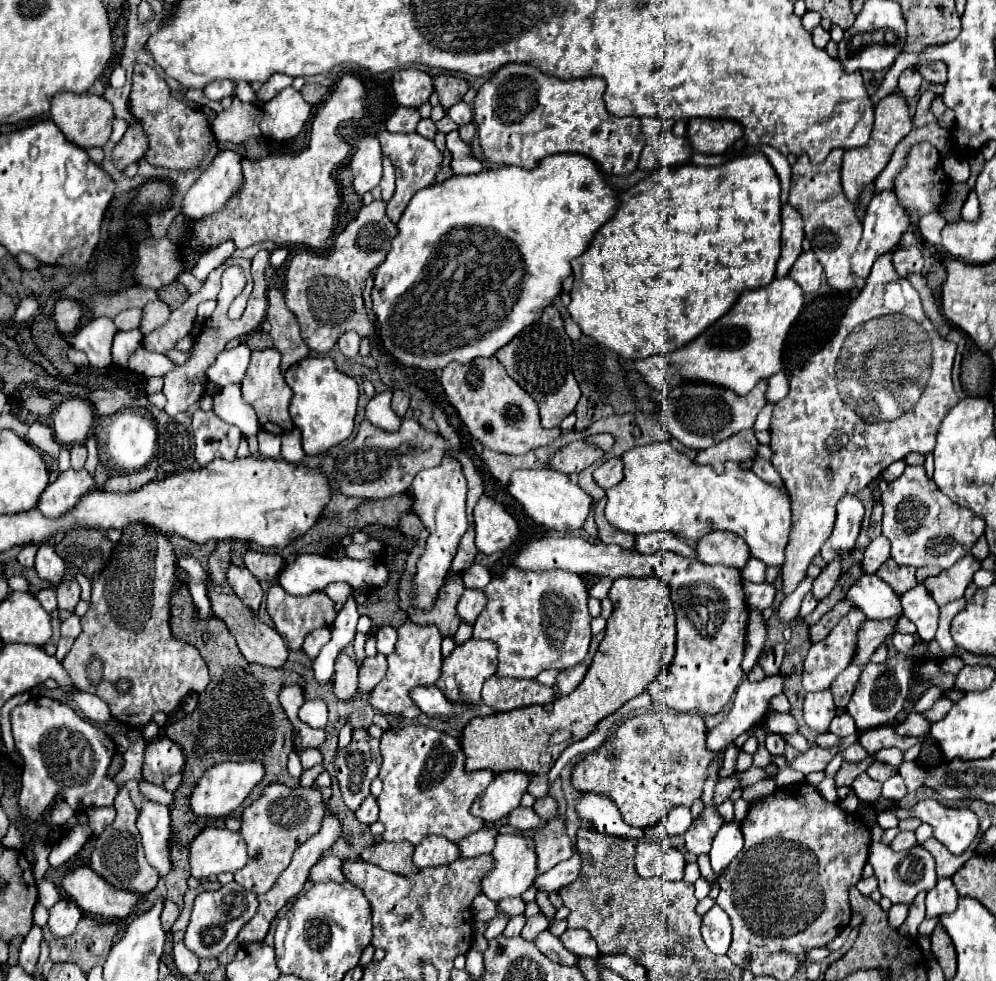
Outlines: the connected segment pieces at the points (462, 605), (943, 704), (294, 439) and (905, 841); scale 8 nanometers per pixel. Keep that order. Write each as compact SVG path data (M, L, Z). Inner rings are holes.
M464 590L460 602L458 602L458 616L464 622L474 624L474 620L480 616L480 612L484 610L484 604L488 602L488 598L484 596L482 590Z
M942 696L940 700L936 700L936 704L932 706L932 710L928 710L924 716L930 720L930 722L936 722L936 720L942 720L948 712L950 712L950 708L952 708L952 700L950 698L946 698L946 696Z
M292 428L290 432L282 434L282 458L290 464L300 464L304 458L304 450L300 446L300 430Z
M900 832L894 840L892 840L892 844L888 844L894 852L900 852L900 850L910 850L910 848L914 848L918 844L918 840L916 840L916 836L914 836L914 832Z

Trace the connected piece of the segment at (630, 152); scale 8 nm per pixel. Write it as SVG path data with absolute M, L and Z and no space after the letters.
M504 64L480 86L474 98L474 122L480 138L482 160L534 168L544 156L574 152L592 158L602 172L634 172L646 144L640 130L640 118L618 118L610 114L604 106L602 94L604 80L600 76L560 80L532 64Z

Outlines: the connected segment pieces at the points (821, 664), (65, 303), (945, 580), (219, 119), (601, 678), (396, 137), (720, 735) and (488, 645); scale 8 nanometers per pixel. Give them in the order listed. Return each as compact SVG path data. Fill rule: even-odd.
M852 606L850 612L832 628L832 632L824 640L810 646L802 672L802 682L806 692L818 692L830 688L832 680L852 664L852 656L856 656L856 630L860 630L860 624L864 624L864 620L866 620L864 612Z
M62 298L54 306L54 320L62 332L72 332L80 320L80 304L76 300Z
M968 554L950 570L944 570L940 576L924 578L922 584L932 592L936 604L944 606L964 596L964 590L972 582L976 570L980 570L980 562L972 554Z
M234 98L232 106L226 112L220 112L210 126L218 142L242 144L252 136L260 136L258 128L260 120L262 120L262 108L244 104L242 100Z
M656 576L618 578L610 588L608 598L614 604L614 610L608 618L604 640L600 642L582 684L572 694L556 698L552 704L474 718L462 732L462 748L470 772L488 768L496 774L522 770L546 776L566 746L592 734L604 718L620 710L628 700L646 692L648 682L672 664L676 654L676 626L670 592L664 580ZM560 730L570 732L570 738L548 746L548 738Z
M382 130L378 134L378 140L382 146L382 154L388 156L392 160L392 166L396 168L396 190L394 190L392 200L386 206L386 214L392 222L398 222L402 212L406 210L410 198L418 190L428 188L434 182L436 174L442 168L442 152L434 146L432 140L426 140L420 134L390 134L388 130Z
M766 676L760 682L744 680L736 690L734 702L726 718L708 732L708 750L724 750L742 732L746 732L756 720L770 708L770 700L784 692L782 676Z
M470 638L464 644L456 646L454 652L444 658L442 664L442 676L438 680L438 688L454 702L470 702L470 704L478 704L480 702L480 690L482 684L496 674L496 664L498 664L498 652L496 652L496 644L492 644L492 640L476 640Z

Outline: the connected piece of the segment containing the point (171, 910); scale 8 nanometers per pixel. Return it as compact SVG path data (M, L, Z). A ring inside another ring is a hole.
M166 900L166 904L164 904L164 910L162 910L162 928L164 928L164 932L166 932L166 934L170 934L170 930L172 930L172 924L176 922L178 914L180 914L178 906L176 906L174 902Z

